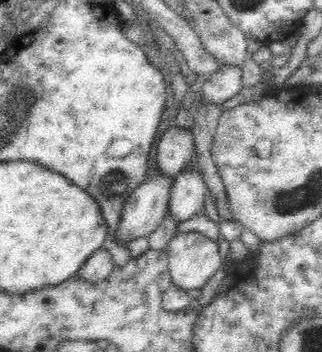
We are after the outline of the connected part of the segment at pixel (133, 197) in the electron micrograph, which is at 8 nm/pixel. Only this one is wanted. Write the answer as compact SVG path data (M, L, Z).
M159 168L156 171L144 175L142 183L132 191L128 196L128 201L124 204L122 223L119 227L119 239L132 239L132 237L142 237L152 233L158 223L166 216L169 209L169 201L171 198L171 189L174 183L174 175L168 175Z

